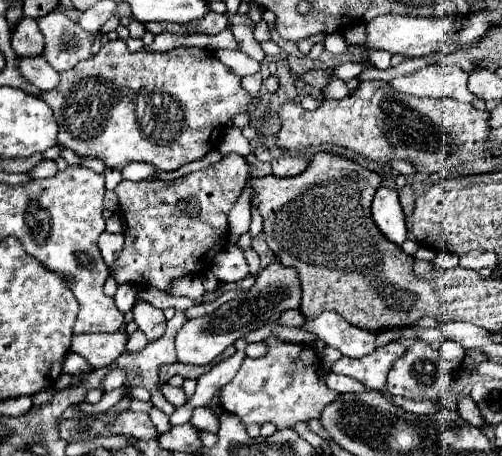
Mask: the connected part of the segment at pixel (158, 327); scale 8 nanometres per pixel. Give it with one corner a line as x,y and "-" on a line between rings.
136,301
132,307
132,313
134,313
136,325
140,327
140,331
144,335
149,332
149,338
153,341
164,335
166,319
164,319
164,313
160,309
156,309
144,301

